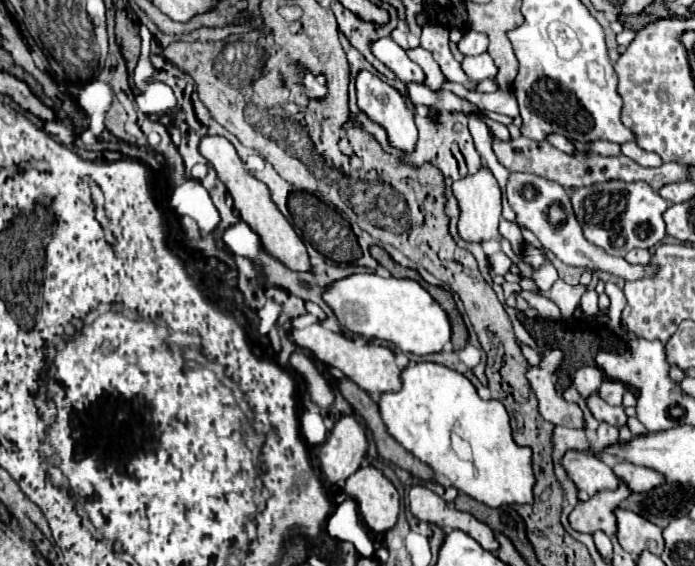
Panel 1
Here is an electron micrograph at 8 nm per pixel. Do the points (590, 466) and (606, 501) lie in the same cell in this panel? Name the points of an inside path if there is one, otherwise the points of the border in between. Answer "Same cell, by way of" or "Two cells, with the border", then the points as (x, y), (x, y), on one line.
Two cells, with the border (586, 498), (593, 497), (596, 493), (602, 491), (608, 490), (614, 492), (615, 490), (619, 489), (620, 485), (623, 482)

